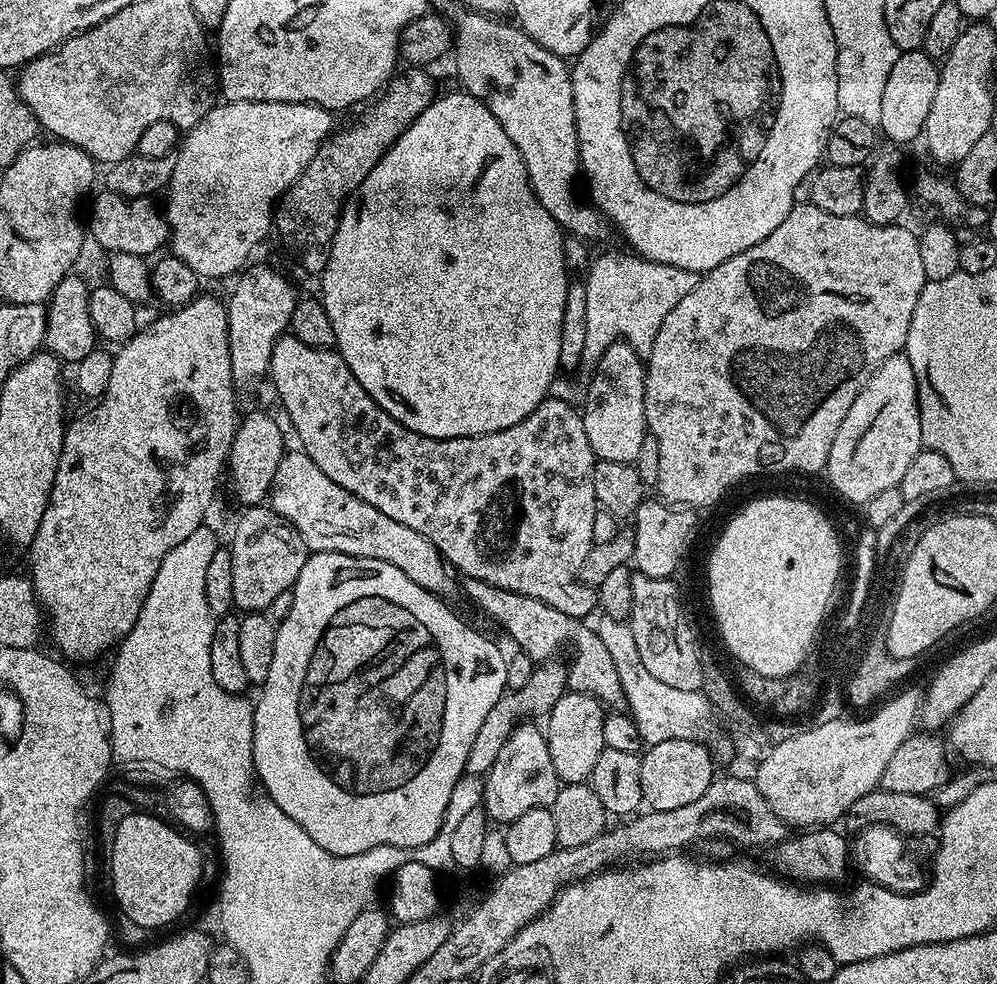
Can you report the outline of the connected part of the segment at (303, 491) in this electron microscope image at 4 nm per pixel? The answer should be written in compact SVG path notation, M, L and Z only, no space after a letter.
M285 451L282 462L278 462L268 500L270 507L298 530L308 549L390 562L390 566L398 566L406 578L441 598L448 598L455 588L457 591L457 577L450 571L444 556L429 540L422 538L418 530L410 530L410 526L402 526L402 522L386 518L386 514L382 514L382 510L374 510L370 502L362 502L362 498L350 494L350 490L342 490L338 482L326 478L326 474L314 466L304 451L295 451Z

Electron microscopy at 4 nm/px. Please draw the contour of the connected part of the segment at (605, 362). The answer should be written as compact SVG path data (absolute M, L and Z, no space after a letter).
M623 342L611 344L591 369L592 381L584 396L584 429L597 460L631 464L638 458L642 438L648 432L644 401L645 361Z

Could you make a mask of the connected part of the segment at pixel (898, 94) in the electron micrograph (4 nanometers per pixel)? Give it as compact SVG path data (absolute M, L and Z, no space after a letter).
M923 50L901 52L883 89L882 116L878 125L883 139L885 136L896 144L908 144L911 140L921 139L934 94L937 93L939 76L937 61L931 60Z

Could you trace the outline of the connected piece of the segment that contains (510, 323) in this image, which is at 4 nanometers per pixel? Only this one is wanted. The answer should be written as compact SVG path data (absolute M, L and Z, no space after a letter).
M455 91L450 93L449 96L444 96L444 94L437 95L432 104L426 106L426 110L422 110L422 114L418 114L416 121L389 146L387 154L373 166L370 174L366 174L366 178L356 187L354 198L349 199L343 205L340 221L330 246L330 258L326 262L322 275L319 277L319 280L321 280L320 293L318 293L326 314L330 318L330 326L334 326L335 351L340 353L340 357L344 359L346 366L350 366L354 378L358 378L358 382L364 387L366 394L370 394L370 398L374 398L374 402L378 402L378 406L382 406L382 410L386 410L386 414L390 414L402 426L406 426L423 436L442 438L443 440L446 438L462 438L463 436L481 436L498 430L506 430L510 426L522 422L522 418L529 416L549 395L552 381L557 379L558 373L561 371L562 314L566 310L566 294L570 283L570 273L566 268L566 262L563 261L565 233L562 231L560 224L554 222L552 215L541 206L538 198L532 192L532 185L528 183L528 171L514 146L514 142L510 142L510 138L506 134L506 130L502 130L498 118L494 118L494 114L490 114L490 110L481 100L474 98L469 92Z

